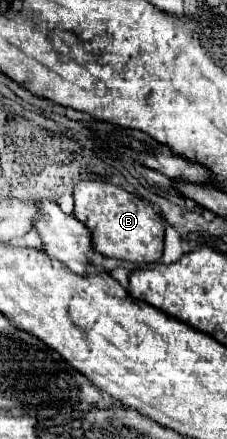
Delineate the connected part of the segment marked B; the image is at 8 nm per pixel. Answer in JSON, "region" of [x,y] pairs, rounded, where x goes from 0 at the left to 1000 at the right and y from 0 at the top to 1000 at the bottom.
{"region":[[[410,408],[339,417],[322,444],[330,444],[322,490],[392,522],[401,554],[454,585],[498,585],[604,604],[648,604],[709,590],[727,508],[648,458],[595,449],[586,440],[559,440],[515,421]]]}

